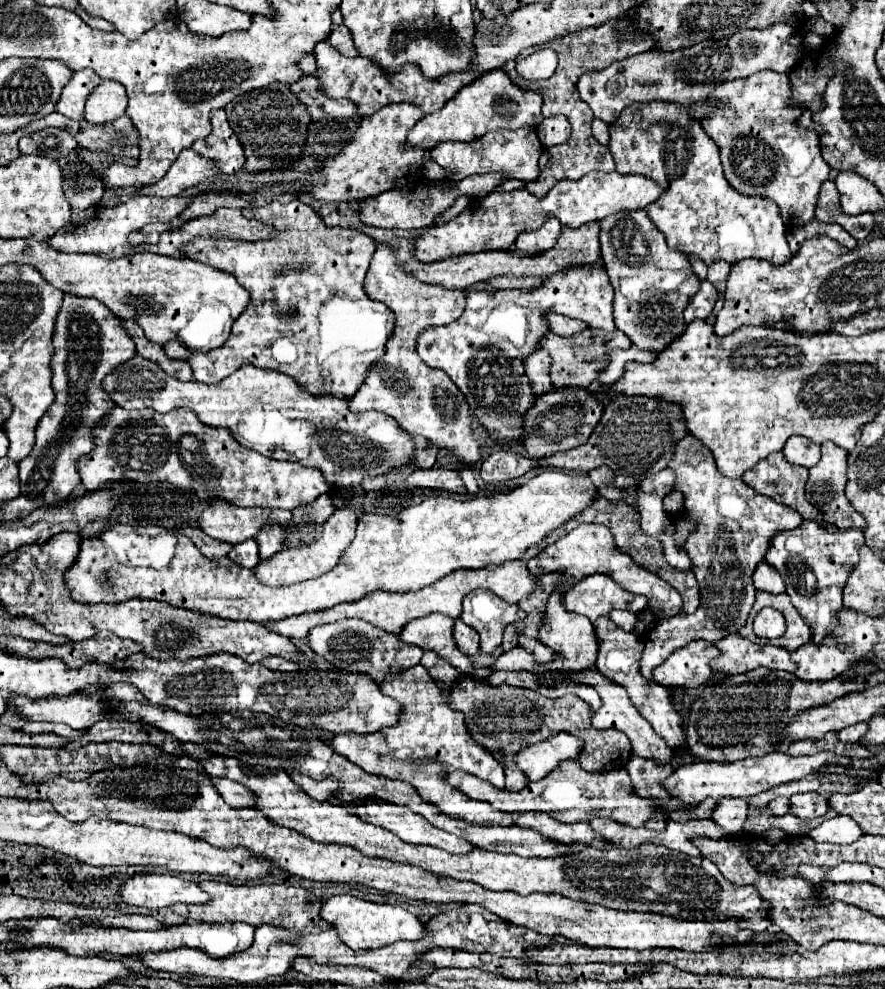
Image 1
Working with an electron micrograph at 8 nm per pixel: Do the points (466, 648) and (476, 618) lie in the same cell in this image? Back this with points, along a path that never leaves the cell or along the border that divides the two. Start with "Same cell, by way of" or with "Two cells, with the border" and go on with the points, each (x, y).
Two cells, with the border (460, 619), (461, 622), (464, 622), (465, 624), (467, 624), (467, 626), (474, 628), (479, 633), (480, 652)

